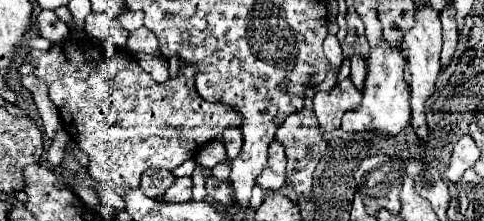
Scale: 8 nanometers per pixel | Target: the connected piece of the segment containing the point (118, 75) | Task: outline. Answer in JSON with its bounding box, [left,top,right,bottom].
[26,39,240,195]

